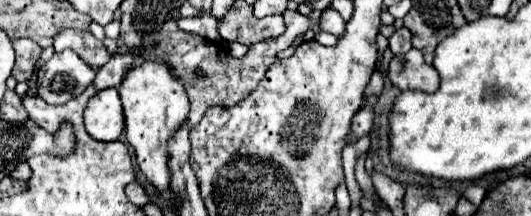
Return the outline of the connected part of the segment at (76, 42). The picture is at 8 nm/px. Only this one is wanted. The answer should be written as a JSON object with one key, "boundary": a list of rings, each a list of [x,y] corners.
{"boundary":[[[60,30],[54,38],[54,50],[62,52],[66,48],[74,50],[94,70],[102,68],[110,58],[104,44],[98,42],[88,30]]]}

